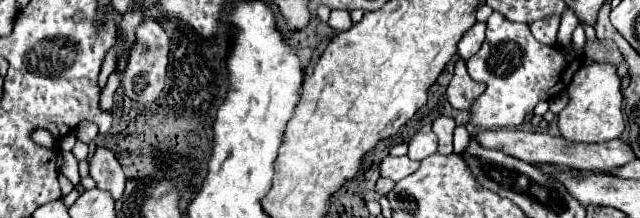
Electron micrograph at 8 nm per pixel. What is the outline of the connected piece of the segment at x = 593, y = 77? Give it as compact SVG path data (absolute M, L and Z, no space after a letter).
M614 63L582 65L574 73L566 93L568 105L558 113L558 127L564 139L578 143L604 143L620 137L620 133L624 131L624 117L622 117L620 77L618 67Z

